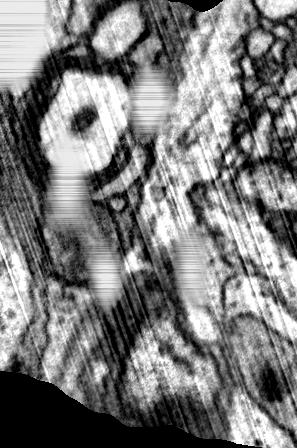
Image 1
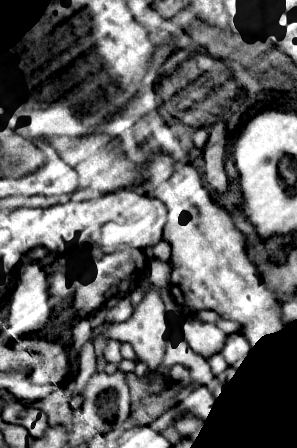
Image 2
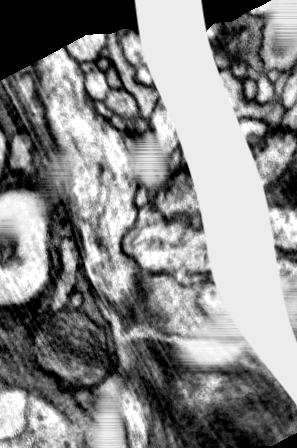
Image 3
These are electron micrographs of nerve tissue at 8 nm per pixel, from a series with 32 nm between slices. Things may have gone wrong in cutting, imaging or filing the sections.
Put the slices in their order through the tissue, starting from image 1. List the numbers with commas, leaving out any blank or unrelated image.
1, 3, 2

